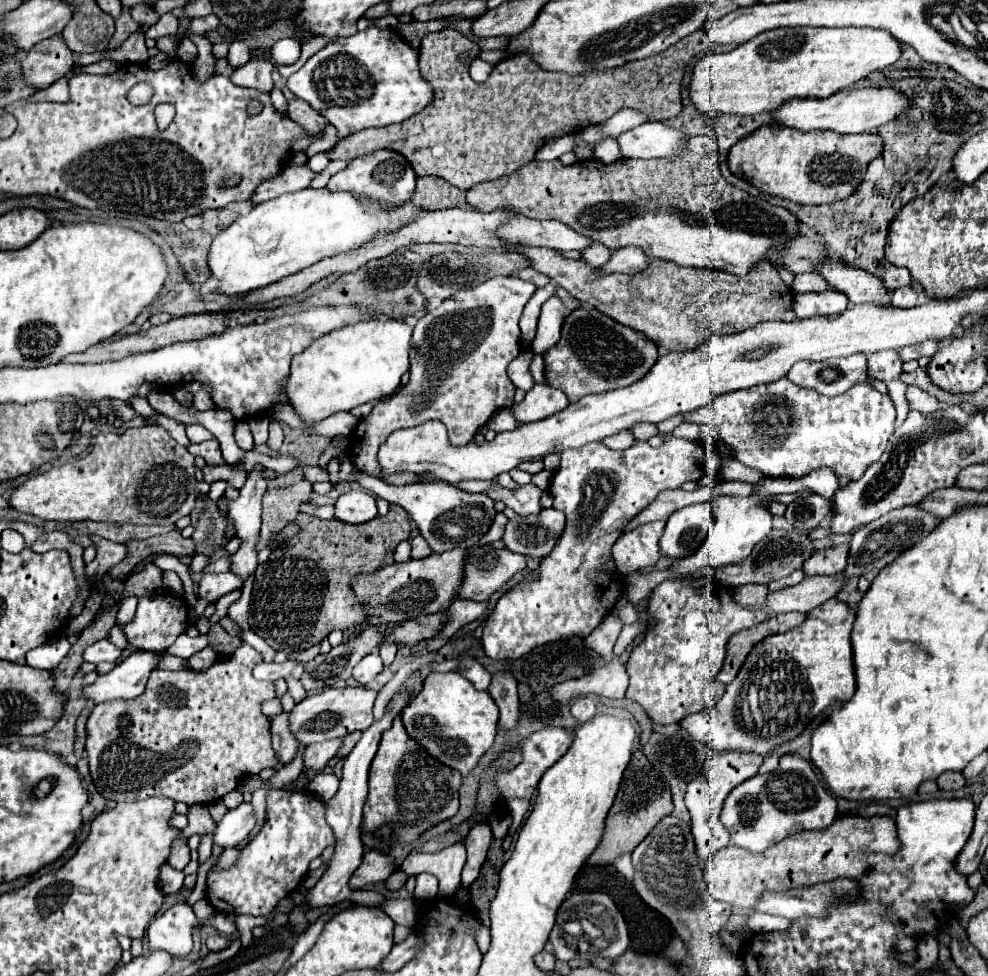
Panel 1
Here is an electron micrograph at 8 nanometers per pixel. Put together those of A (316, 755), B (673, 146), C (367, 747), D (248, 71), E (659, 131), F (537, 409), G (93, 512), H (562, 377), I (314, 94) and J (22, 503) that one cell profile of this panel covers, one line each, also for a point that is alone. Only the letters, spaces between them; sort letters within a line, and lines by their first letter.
A
B E
C
D
F
G J
H
I

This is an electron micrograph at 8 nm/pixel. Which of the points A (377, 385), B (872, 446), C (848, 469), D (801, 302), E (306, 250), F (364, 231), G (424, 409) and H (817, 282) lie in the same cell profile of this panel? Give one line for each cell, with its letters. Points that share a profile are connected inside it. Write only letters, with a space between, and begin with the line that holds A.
A
B C
D
E F
G
H

